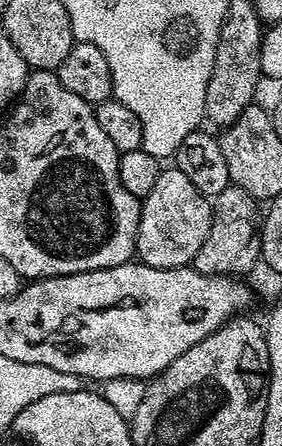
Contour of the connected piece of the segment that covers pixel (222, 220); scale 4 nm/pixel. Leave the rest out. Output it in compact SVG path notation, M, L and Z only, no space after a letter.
M230 186L223 189L223 193L212 196L213 216L211 217L211 229L207 229L207 241L203 241L203 245L199 249L199 253L195 253L192 267L199 273L204 275L231 275L234 277L245 277L245 274L252 269L261 259L261 221L262 216L257 215L258 200L251 197L251 193L247 193L243 189Z

